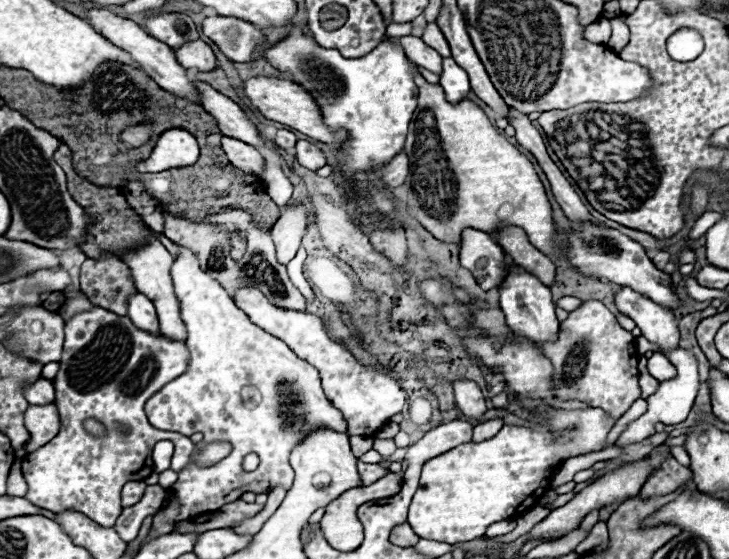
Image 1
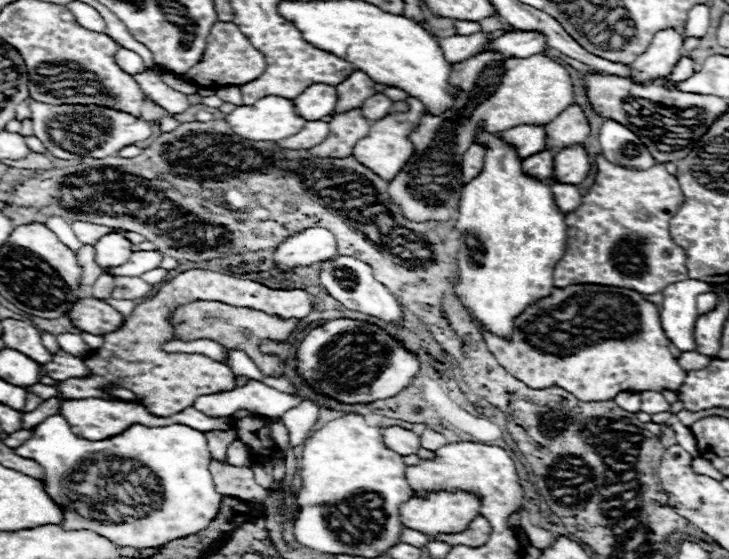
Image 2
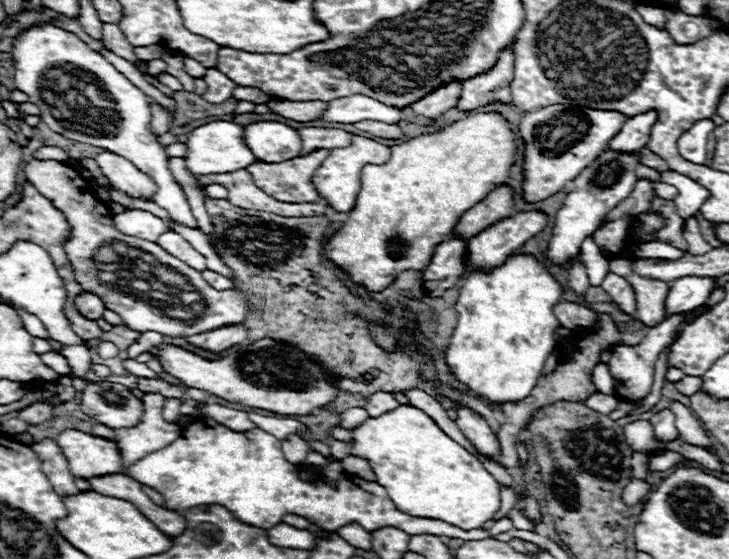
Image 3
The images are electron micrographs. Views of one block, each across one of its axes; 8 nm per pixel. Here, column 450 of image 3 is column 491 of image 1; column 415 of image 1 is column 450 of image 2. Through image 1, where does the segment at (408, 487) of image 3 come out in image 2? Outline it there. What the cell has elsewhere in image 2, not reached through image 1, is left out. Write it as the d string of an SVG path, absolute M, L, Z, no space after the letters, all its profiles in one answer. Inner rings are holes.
M432 494L428 500L414 496L400 506L400 522L406 528L424 532L428 536L440 532L458 532L478 516L478 500L472 494Z

